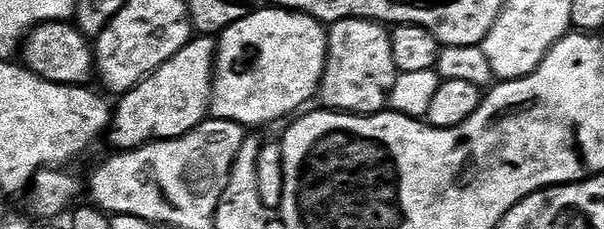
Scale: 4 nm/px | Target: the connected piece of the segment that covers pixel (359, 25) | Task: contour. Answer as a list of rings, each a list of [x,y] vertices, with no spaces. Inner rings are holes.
[[[338,20],[327,33],[327,65],[317,100],[324,109],[374,116],[388,107],[397,77],[390,31],[377,20]]]

